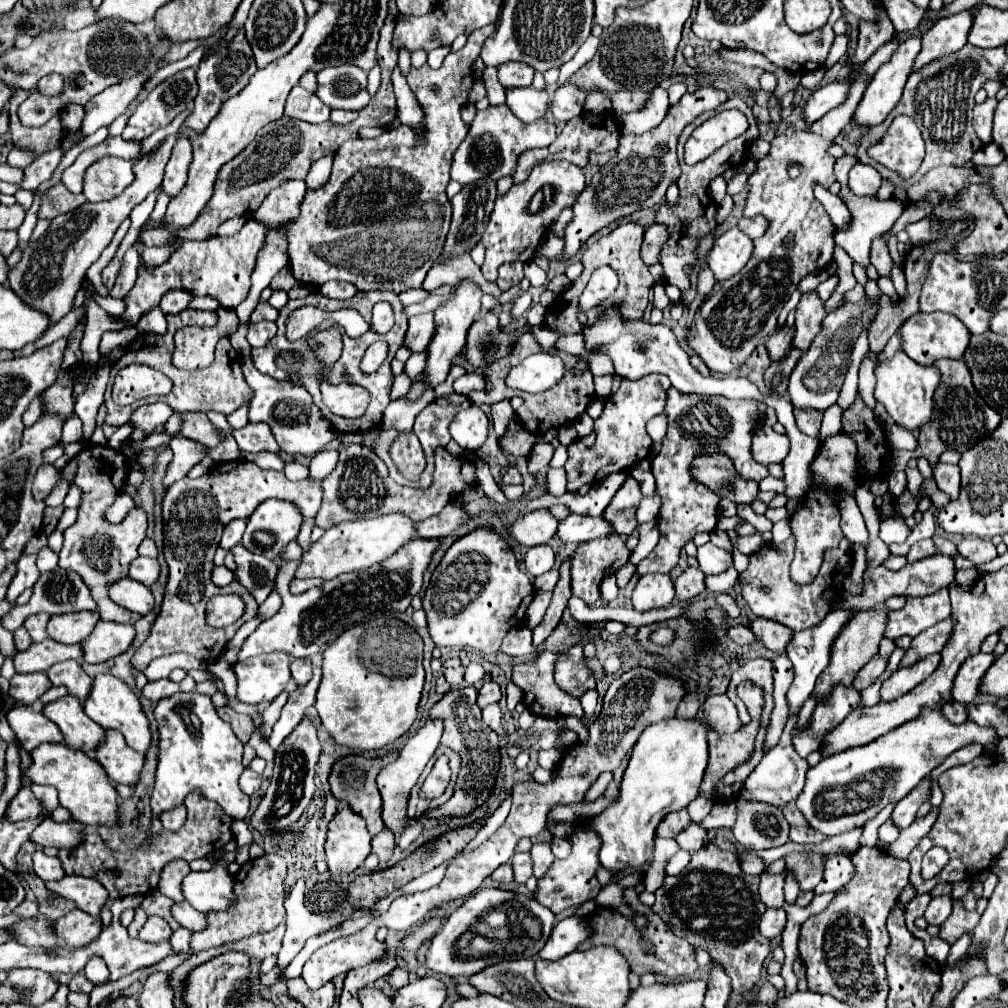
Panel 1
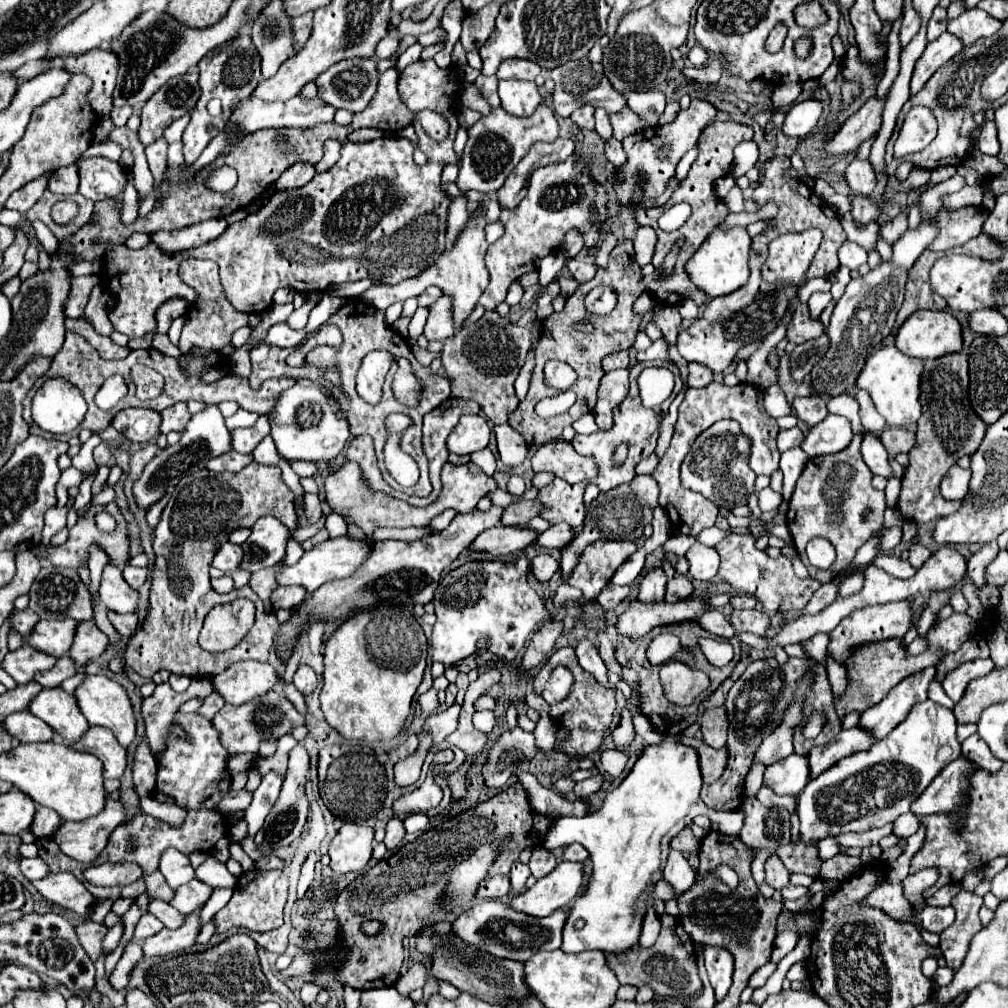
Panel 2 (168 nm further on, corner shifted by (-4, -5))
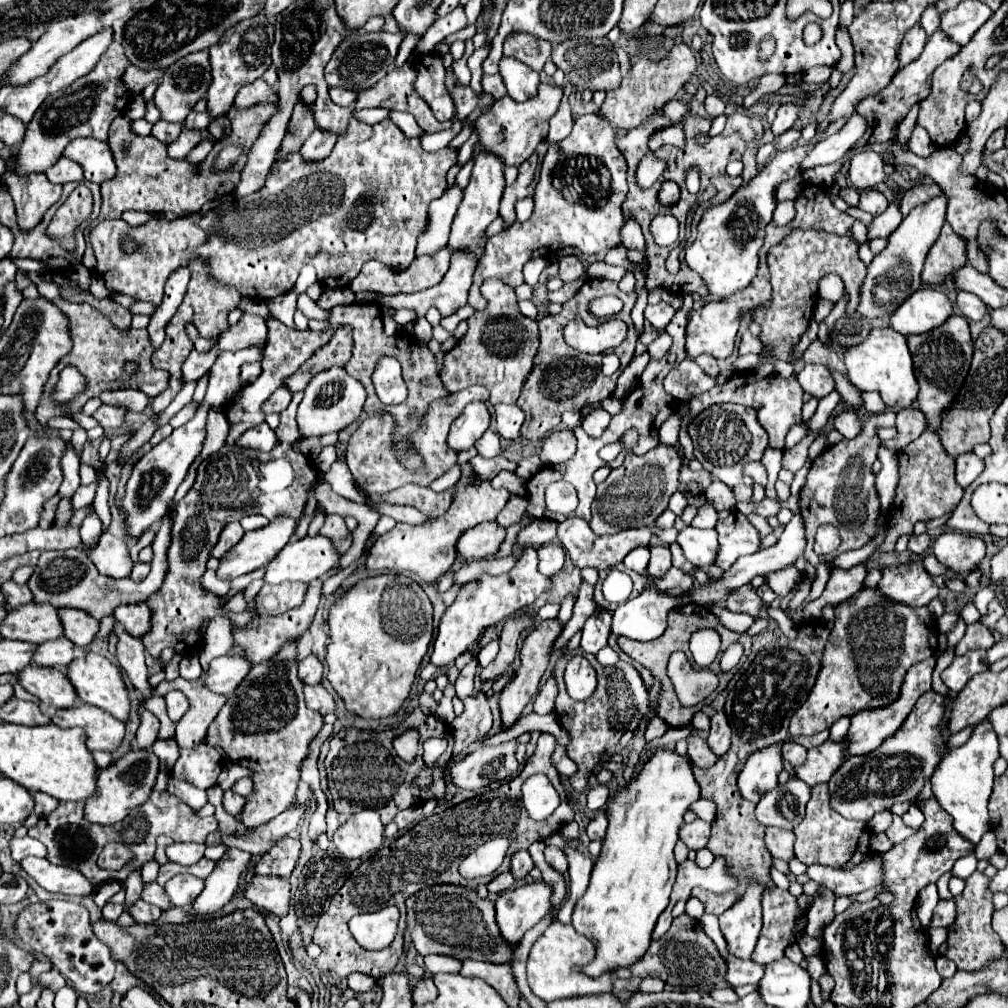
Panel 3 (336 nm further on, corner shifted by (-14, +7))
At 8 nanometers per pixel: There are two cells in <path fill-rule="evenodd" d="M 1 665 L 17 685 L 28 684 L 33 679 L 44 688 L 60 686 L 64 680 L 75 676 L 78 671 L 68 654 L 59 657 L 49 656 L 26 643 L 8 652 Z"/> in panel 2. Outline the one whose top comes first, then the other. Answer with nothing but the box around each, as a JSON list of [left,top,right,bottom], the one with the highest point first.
[[2,643,57,685],[33,654,78,688]]

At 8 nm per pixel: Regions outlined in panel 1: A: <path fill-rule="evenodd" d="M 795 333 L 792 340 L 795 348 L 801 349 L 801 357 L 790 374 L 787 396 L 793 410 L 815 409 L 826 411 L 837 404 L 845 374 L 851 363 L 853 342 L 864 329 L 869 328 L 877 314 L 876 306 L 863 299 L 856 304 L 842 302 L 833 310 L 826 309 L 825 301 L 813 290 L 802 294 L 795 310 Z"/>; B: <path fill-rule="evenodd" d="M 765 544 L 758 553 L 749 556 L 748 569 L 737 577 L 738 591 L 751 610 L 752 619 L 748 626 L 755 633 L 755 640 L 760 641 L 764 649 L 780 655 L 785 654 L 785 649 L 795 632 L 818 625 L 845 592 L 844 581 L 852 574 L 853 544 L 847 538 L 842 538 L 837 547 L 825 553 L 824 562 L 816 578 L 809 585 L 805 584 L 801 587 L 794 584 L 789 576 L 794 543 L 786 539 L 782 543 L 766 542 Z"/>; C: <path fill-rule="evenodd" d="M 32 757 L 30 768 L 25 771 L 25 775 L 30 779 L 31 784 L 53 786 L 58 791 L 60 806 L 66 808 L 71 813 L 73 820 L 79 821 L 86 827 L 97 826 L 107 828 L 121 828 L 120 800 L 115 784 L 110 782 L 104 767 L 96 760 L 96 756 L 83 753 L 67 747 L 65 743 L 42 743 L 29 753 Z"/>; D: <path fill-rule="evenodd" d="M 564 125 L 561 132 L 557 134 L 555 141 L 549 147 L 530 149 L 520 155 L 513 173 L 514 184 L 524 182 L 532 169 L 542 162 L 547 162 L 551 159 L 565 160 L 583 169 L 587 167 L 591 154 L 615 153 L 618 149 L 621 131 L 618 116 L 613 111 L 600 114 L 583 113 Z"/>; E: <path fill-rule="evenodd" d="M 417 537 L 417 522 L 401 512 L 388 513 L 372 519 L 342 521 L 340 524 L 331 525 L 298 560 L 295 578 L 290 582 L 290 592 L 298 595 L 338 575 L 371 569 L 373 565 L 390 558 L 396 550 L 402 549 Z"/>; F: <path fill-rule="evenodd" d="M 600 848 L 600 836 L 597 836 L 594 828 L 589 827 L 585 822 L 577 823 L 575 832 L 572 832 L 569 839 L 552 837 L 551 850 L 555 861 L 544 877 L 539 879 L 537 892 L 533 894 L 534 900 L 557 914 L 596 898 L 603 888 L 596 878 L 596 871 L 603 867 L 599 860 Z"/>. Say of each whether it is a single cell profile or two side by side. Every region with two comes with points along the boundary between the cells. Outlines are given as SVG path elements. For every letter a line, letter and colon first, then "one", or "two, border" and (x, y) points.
A: two, border (830, 310), (822, 321), (820, 331), (809, 347), (802, 353)
B: two, border (752, 617), (764, 617), (775, 620), (789, 627), (794, 632)
C: one
D: one
E: two, border (295, 578), (318, 577), (323, 580)
F: two, border (569, 839), (569, 855), (555, 860)

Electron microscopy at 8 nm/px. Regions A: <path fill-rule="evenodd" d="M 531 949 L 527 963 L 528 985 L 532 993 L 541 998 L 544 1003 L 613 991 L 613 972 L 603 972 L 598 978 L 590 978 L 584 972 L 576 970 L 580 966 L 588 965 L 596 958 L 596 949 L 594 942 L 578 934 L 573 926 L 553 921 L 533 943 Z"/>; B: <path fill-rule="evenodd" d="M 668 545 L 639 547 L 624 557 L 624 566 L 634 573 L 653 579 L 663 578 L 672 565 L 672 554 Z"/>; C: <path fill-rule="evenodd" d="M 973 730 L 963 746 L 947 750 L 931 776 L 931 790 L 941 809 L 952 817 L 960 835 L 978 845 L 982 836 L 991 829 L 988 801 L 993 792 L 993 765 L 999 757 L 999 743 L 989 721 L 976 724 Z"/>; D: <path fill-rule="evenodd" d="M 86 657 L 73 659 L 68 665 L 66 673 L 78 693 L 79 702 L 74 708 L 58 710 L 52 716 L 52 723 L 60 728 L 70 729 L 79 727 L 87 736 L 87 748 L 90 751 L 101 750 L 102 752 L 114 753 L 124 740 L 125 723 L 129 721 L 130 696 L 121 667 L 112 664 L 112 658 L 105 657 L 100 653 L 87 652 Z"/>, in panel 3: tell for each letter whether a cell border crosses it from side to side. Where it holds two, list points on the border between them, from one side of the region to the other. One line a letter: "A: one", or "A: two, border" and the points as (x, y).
A: one
B: two, border (649, 547), (650, 555), (647, 563), (647, 574), (649, 577)
C: one
D: two, border (79, 702), (89, 703), (105, 709), (124, 723)

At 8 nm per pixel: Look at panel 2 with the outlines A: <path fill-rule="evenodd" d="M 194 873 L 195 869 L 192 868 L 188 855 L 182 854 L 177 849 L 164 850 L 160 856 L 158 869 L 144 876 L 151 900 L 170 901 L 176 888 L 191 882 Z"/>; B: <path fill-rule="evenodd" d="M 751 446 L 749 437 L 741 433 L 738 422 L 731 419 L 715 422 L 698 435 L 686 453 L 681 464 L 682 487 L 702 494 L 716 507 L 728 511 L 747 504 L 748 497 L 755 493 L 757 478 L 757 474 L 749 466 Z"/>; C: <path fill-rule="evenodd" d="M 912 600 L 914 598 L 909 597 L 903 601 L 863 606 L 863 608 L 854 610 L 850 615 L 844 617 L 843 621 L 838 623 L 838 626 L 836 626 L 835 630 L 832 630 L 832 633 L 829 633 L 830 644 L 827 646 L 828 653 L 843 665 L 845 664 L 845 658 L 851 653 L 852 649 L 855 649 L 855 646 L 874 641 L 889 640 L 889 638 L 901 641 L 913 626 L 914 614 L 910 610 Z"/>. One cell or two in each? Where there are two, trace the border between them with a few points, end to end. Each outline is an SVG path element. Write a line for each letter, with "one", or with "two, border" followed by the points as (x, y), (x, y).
A: two, border (158, 868), (165, 880), (173, 891)
B: one
C: one

